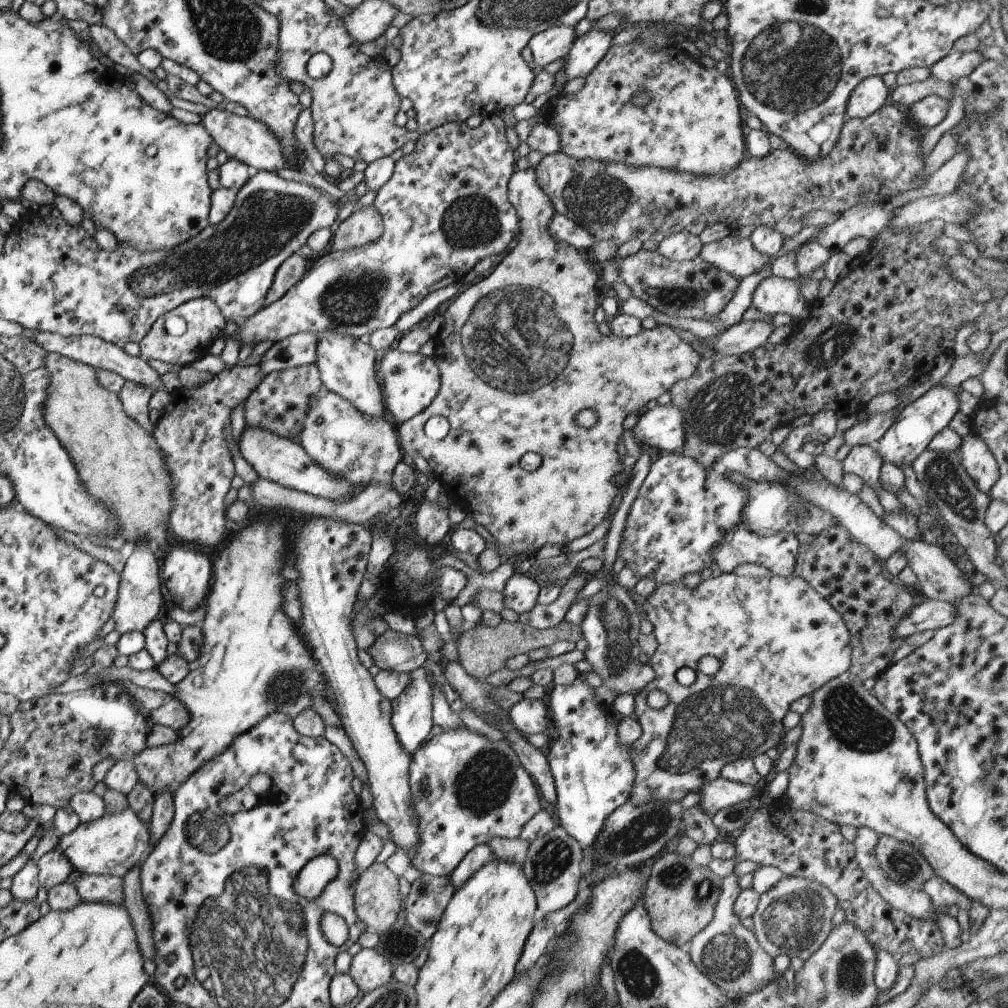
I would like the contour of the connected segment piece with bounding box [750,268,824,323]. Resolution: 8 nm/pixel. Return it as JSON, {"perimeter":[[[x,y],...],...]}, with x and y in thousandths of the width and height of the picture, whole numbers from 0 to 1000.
{"perimeter":[[[815,266],[803,270],[801,274],[791,274],[789,278],[761,274],[751,282],[745,295],[745,305],[755,312],[783,312],[791,315],[792,320],[797,319],[801,313],[797,295],[793,284],[794,280],[803,277],[812,279],[817,276]]]}

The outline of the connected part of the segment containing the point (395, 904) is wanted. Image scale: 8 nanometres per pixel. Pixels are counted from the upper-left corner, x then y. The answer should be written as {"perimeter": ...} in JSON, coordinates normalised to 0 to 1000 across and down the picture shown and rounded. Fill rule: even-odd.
{"perimeter":[[[368,856],[354,871],[351,878],[350,895],[352,909],[360,915],[366,926],[378,927],[392,915],[400,890],[396,887],[393,870],[382,856]]]}

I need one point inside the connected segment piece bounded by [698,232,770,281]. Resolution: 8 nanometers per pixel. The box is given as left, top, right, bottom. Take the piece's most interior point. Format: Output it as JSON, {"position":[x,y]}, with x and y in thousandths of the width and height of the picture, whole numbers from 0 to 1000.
{"position":[730,254]}

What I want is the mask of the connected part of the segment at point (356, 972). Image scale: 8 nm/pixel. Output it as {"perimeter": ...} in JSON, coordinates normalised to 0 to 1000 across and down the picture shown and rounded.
{"perimeter":[[[359,940],[348,949],[345,967],[352,978],[361,985],[372,982],[386,974],[390,968],[390,958],[372,941]]]}

